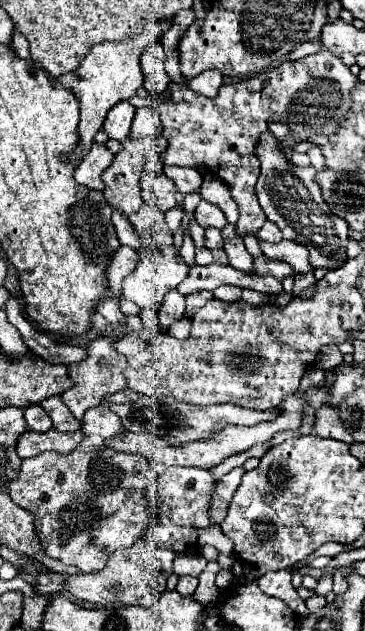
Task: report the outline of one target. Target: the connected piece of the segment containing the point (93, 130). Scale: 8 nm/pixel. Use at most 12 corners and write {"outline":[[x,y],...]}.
{"outline":[[173,18],[95,44],[59,76],[77,96],[83,158],[107,112],[145,86],[141,56]]}

